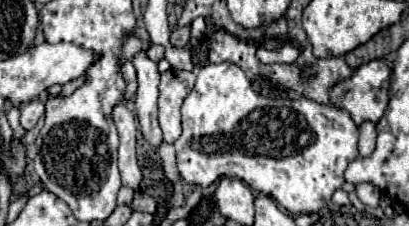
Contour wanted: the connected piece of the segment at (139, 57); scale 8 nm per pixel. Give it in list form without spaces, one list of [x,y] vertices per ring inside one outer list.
[[[142,47],[132,59],[138,71],[138,91],[136,91],[136,115],[140,121],[140,129],[144,139],[156,149],[162,143],[162,131],[158,125],[158,83],[160,71],[158,63],[154,63],[146,55],[146,47]]]

